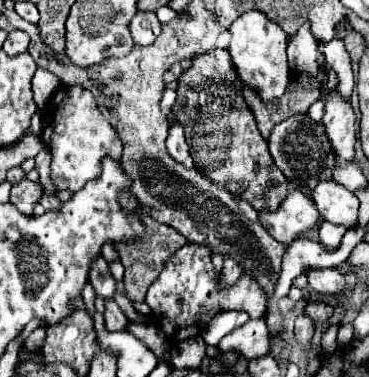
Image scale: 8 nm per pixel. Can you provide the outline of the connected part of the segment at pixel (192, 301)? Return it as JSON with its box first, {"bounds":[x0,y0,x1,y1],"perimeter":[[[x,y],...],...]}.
{"bounds":[146,243,268,343],"perimeter":[[[186,243],[178,249],[164,265],[164,271],[156,277],[146,293],[146,303],[150,305],[160,329],[170,343],[180,343],[184,339],[196,337],[204,331],[210,319],[222,311],[246,311],[252,319],[260,319],[266,313],[268,295],[252,275],[242,275],[234,285],[220,285],[220,271],[212,265],[212,253],[206,245]]]}

